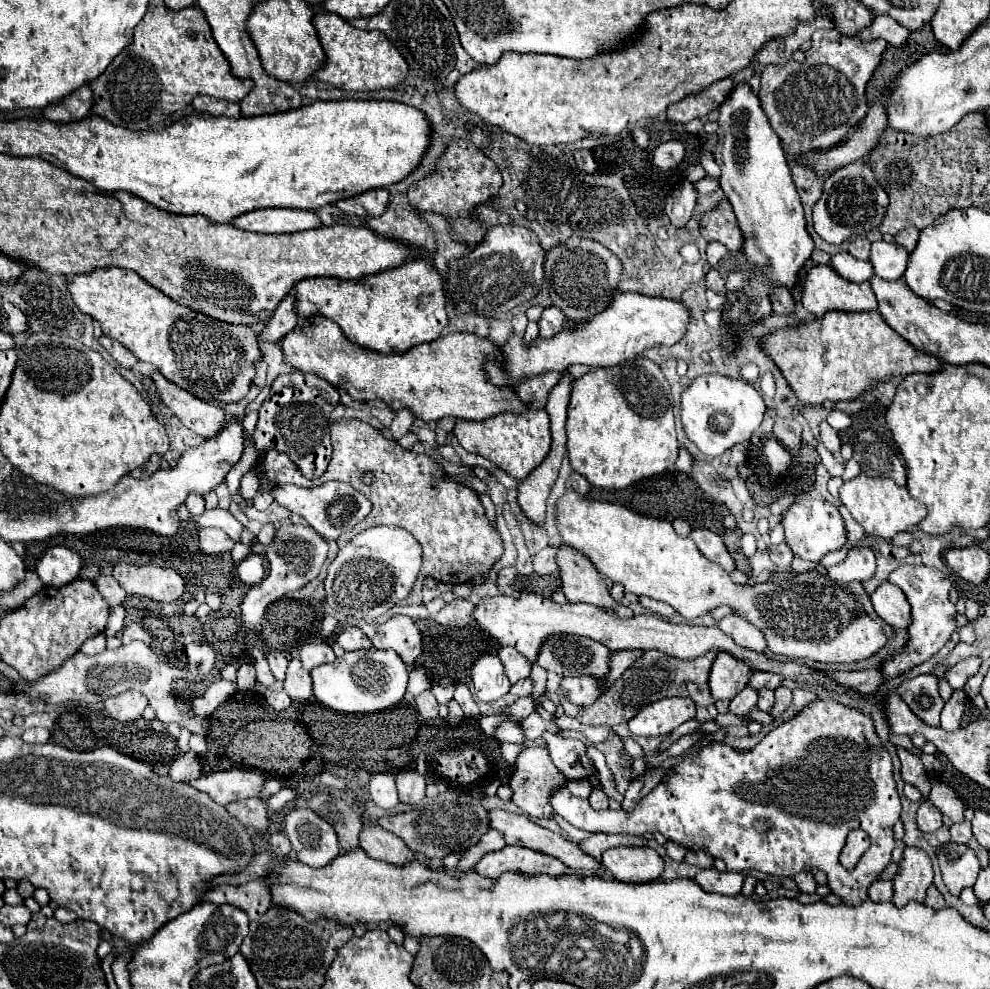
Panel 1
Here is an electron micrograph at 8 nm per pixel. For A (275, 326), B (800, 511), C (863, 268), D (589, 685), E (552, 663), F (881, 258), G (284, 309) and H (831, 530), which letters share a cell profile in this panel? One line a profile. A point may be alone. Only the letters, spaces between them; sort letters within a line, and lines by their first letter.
A G
B H
C
D
E
F

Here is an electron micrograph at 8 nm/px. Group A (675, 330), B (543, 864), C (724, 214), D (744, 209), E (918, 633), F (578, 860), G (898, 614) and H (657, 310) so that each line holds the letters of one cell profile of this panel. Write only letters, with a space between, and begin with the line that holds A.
A H
B
C
D
E
F
G

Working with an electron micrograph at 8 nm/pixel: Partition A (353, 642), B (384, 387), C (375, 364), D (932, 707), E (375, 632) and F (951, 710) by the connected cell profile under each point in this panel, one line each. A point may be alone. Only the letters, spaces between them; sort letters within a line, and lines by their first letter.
A
B C
D
E
F

